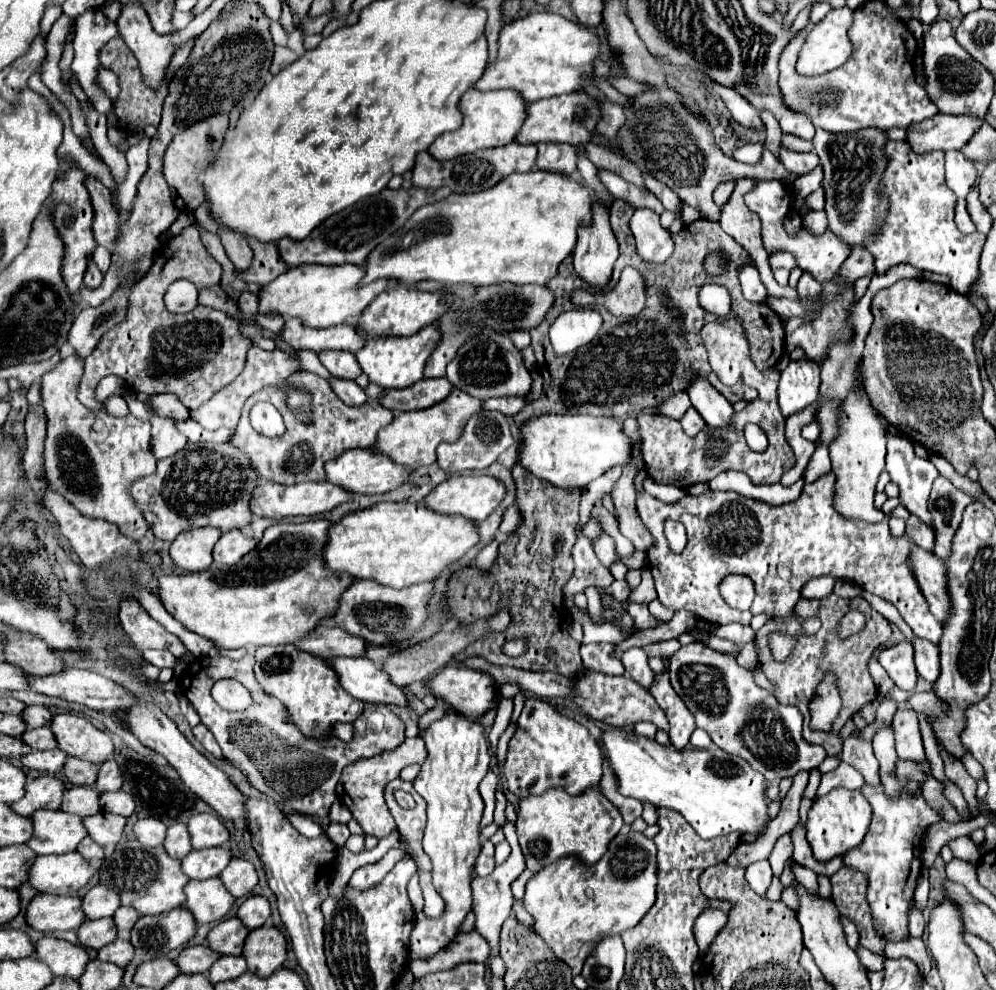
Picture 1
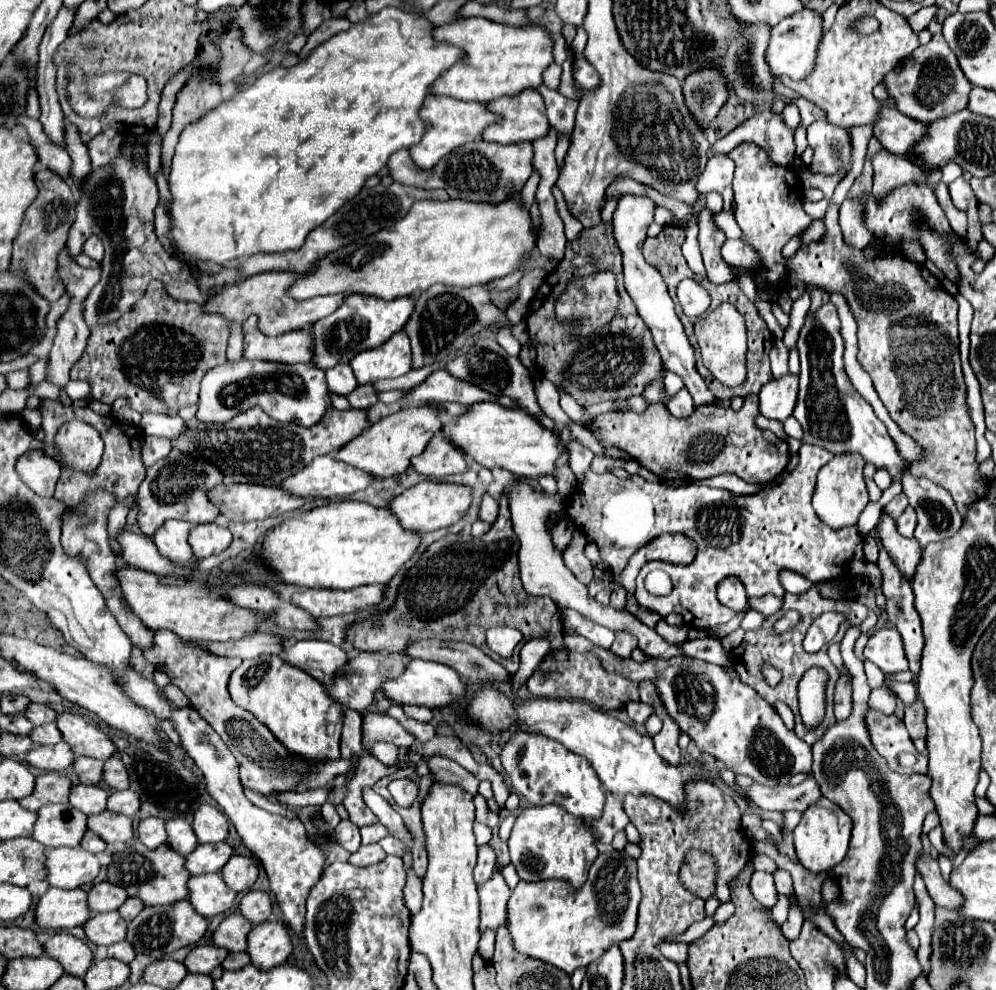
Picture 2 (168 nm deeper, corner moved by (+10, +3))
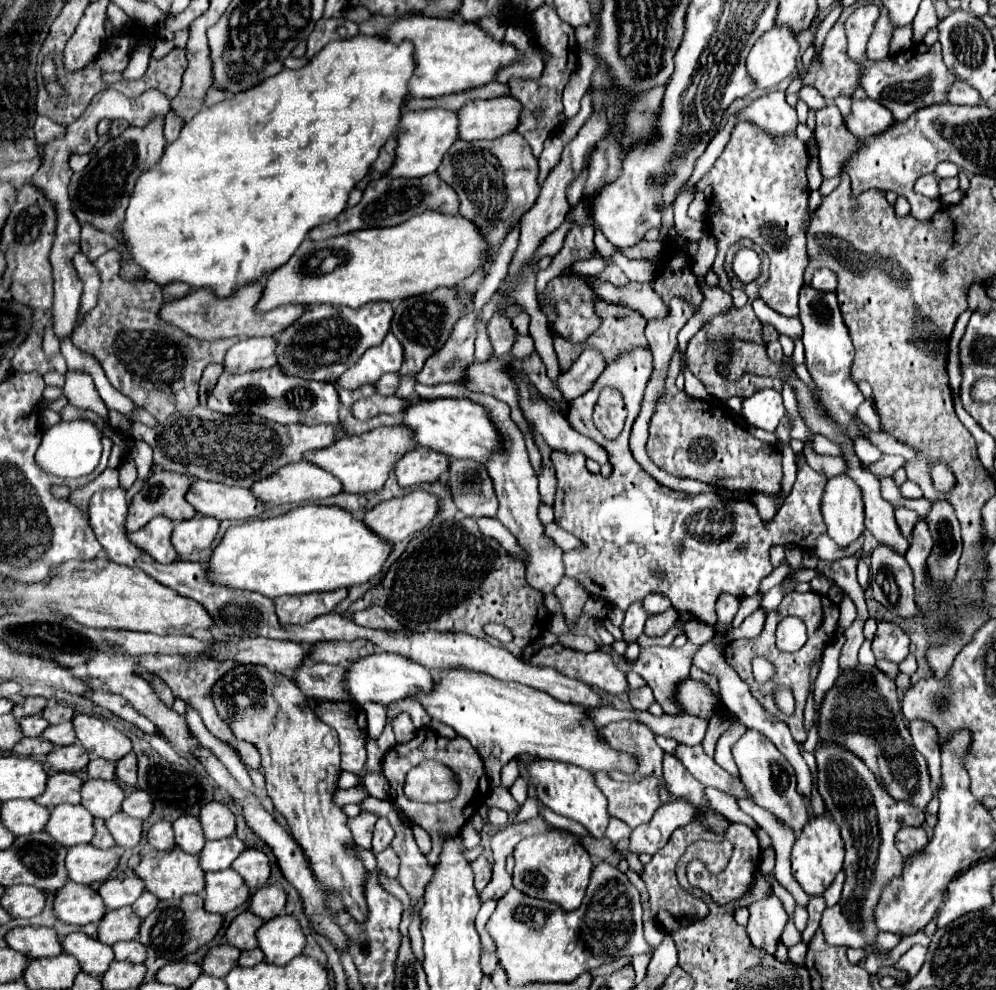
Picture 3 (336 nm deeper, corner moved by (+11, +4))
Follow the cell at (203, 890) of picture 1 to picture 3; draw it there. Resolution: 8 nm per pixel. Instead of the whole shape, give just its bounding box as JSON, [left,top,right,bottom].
[204,870,250,914]

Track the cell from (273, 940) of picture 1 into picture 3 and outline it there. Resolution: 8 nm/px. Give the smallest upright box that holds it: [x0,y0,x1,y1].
[258,914,306,966]

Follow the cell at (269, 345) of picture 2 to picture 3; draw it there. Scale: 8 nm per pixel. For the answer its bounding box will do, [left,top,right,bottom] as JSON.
[224,338,276,372]

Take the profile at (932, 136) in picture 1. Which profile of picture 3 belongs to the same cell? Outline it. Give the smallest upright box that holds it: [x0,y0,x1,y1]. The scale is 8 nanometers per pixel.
[844,98,894,136]

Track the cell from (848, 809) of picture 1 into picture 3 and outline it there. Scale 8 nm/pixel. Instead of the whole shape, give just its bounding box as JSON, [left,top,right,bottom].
[792,814,844,896]

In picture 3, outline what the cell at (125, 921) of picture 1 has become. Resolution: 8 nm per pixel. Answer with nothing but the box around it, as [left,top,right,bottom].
[132,892,160,918]

